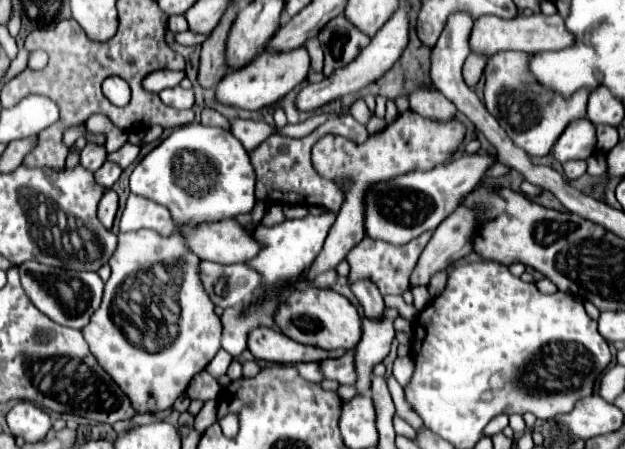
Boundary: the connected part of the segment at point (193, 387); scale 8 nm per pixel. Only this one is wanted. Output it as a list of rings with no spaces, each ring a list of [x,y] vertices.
[[[204,370],[200,372],[196,378],[192,378],[190,386],[188,386],[188,396],[194,400],[194,398],[200,398],[200,400],[214,400],[218,398],[218,382]]]

